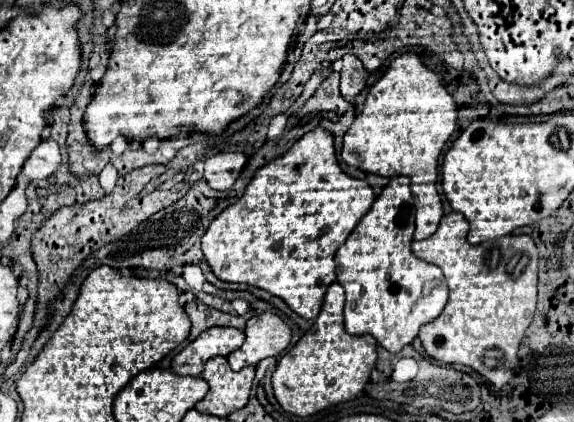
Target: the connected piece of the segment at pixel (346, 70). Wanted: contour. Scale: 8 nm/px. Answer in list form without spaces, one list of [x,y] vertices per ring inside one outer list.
[[[348,53],[342,57],[342,79],[340,79],[340,91],[342,91],[342,97],[346,101],[354,101],[354,97],[366,87],[366,79],[368,79],[368,71],[364,69],[362,61]]]

